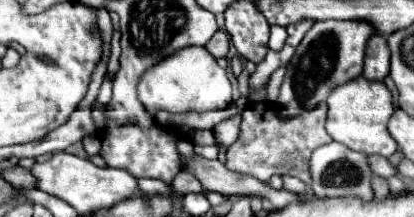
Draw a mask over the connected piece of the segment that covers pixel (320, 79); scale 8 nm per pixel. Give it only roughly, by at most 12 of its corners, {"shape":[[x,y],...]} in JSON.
{"shape":[[317,21],[277,105],[293,117],[363,71],[369,21]]}

